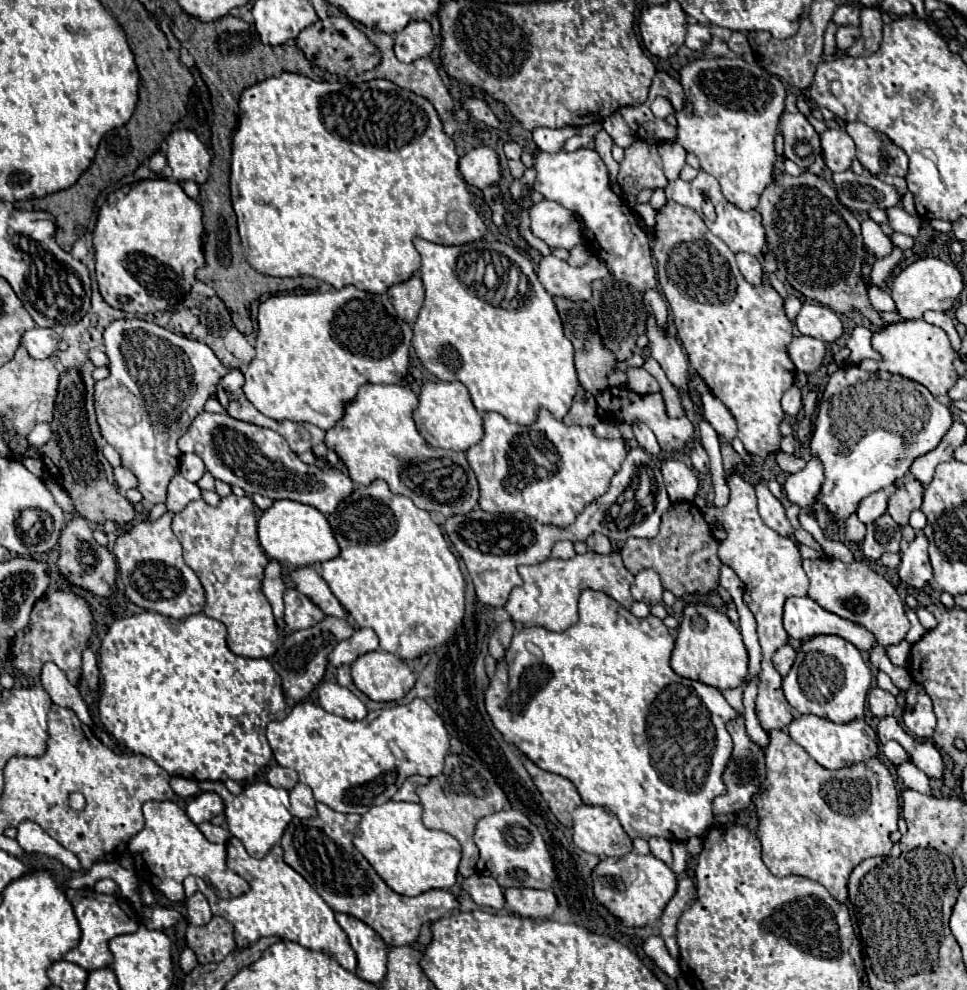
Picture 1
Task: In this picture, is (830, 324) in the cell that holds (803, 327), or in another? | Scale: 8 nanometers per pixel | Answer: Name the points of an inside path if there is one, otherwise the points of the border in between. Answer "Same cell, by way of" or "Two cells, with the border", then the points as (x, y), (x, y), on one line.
Same cell, by way of (817, 328)

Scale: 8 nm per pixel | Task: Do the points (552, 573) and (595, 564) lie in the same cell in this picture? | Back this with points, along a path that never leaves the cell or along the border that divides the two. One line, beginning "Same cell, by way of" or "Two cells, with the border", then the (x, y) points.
Same cell, by way of (568, 571), (590, 563)

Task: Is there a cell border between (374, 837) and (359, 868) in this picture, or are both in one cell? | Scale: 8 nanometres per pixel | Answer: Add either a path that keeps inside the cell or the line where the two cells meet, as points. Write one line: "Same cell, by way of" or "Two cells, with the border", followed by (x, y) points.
Two cells, with the border (361, 816), (360, 824), (356, 831), (354, 831), (354, 847), (364, 855), (368, 863), (376, 870), (376, 873), (393, 890)

